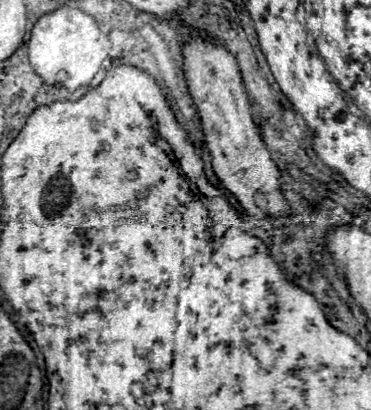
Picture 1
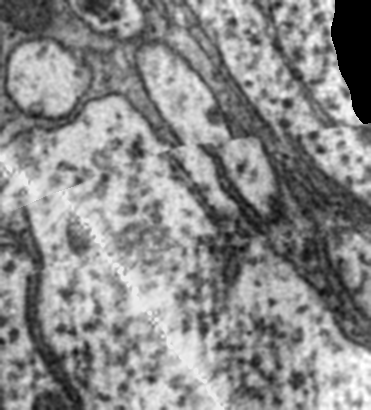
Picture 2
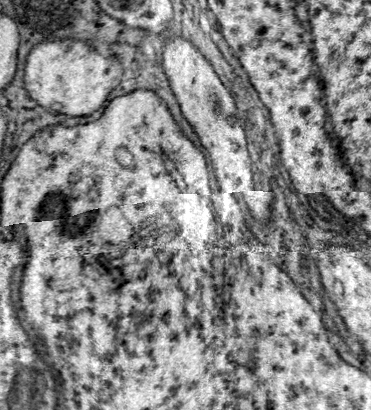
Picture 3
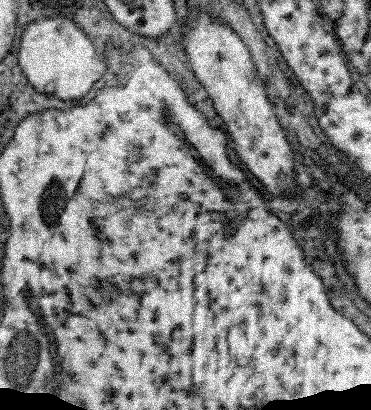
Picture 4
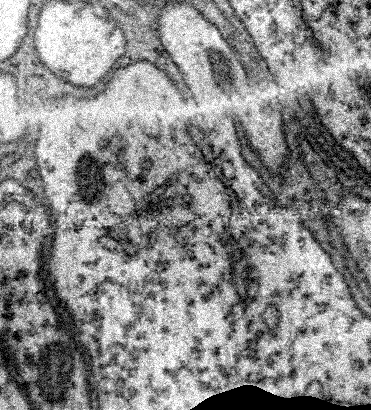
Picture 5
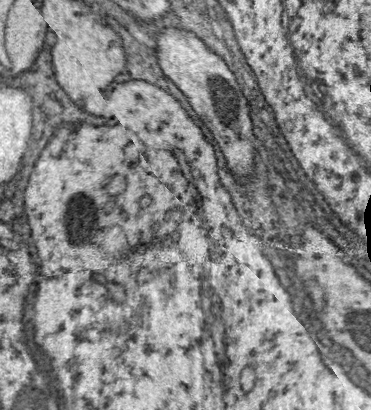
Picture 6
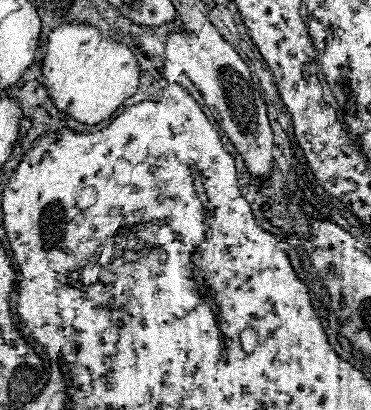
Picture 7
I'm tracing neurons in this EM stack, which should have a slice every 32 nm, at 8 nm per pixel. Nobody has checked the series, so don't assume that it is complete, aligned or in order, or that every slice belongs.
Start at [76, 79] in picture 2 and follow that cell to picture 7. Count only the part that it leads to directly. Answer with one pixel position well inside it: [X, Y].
[94, 78]

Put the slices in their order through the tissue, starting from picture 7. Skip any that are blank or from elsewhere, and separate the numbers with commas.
7, 6, 5, 3, 2, 4, 1

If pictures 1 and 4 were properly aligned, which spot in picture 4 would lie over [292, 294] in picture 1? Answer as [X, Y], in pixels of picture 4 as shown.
[304, 277]

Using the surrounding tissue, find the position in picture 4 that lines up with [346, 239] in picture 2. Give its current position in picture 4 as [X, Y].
[348, 212]

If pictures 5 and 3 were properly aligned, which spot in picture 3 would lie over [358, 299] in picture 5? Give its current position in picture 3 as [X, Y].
[335, 344]

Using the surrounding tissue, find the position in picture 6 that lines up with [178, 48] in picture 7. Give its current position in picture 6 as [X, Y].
[169, 39]

